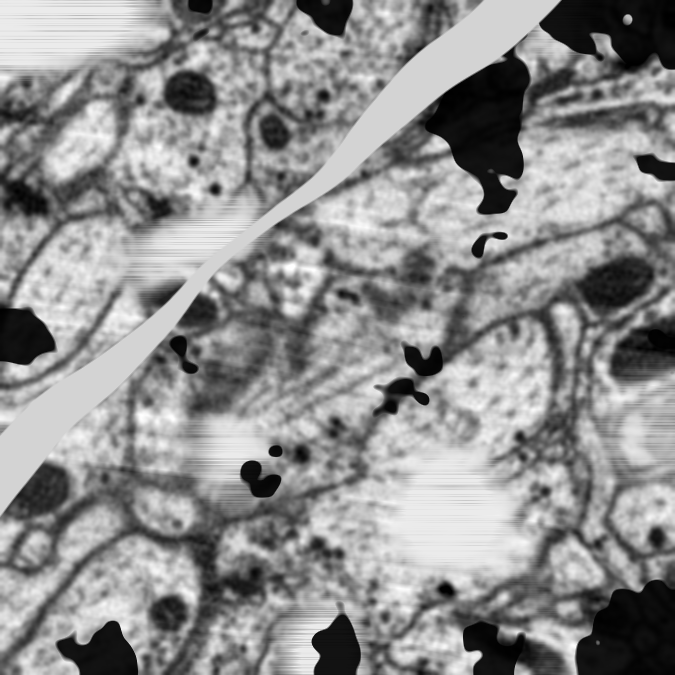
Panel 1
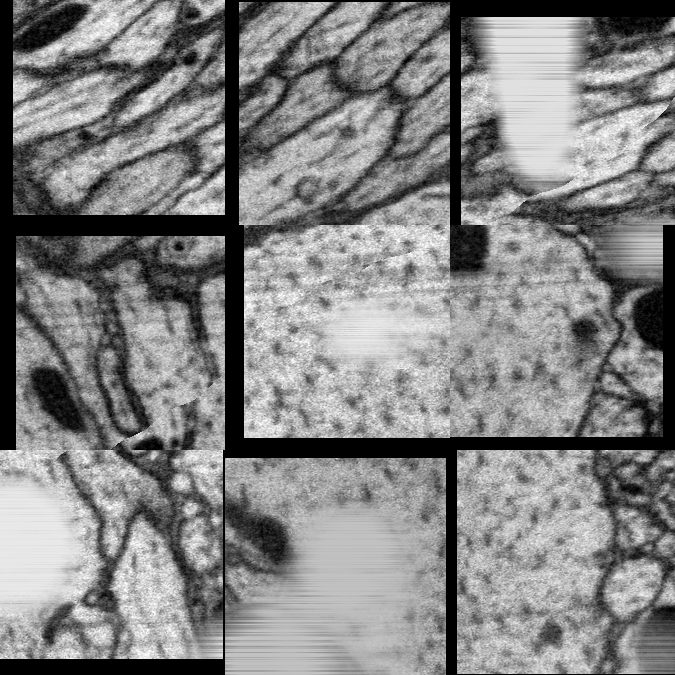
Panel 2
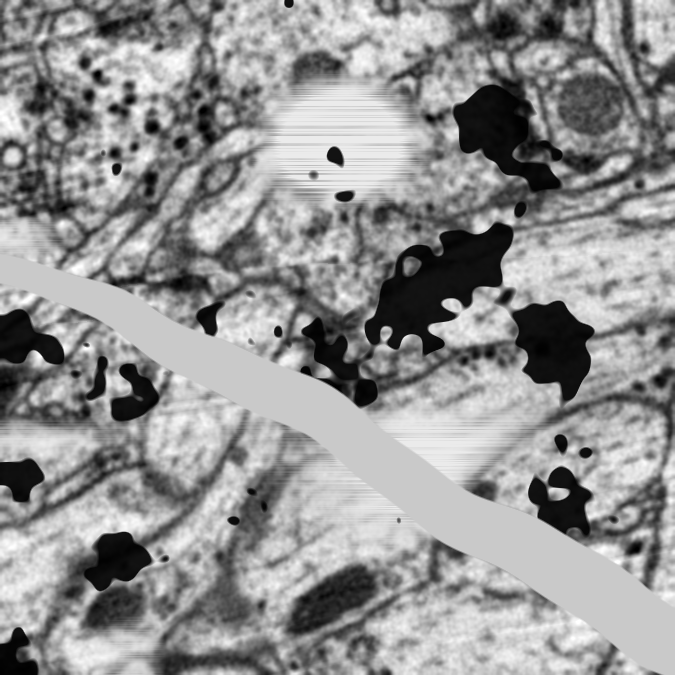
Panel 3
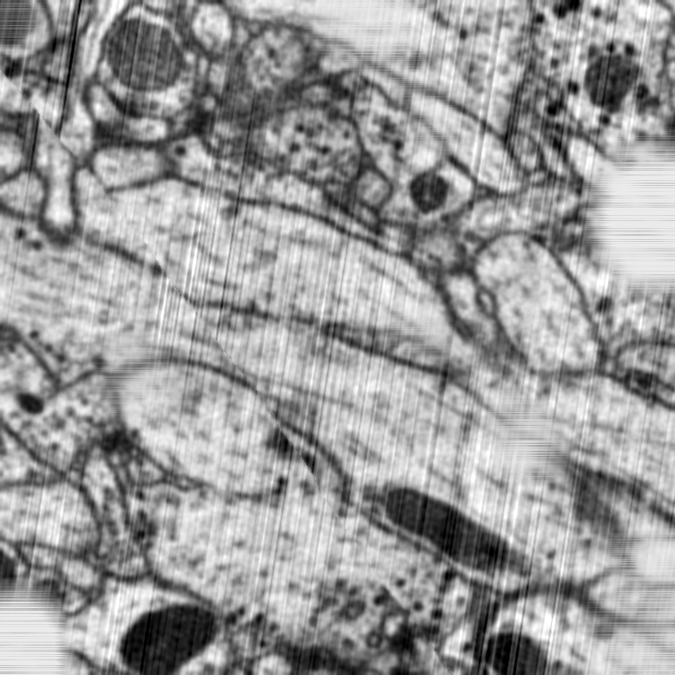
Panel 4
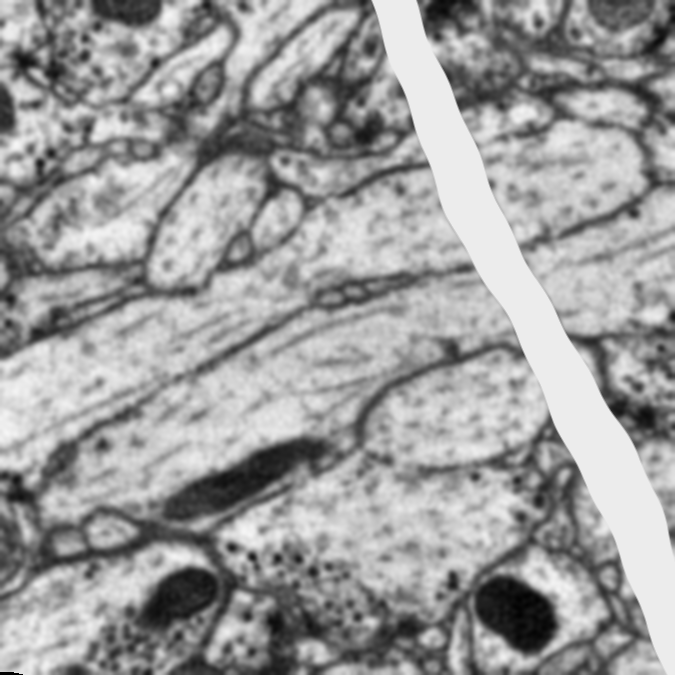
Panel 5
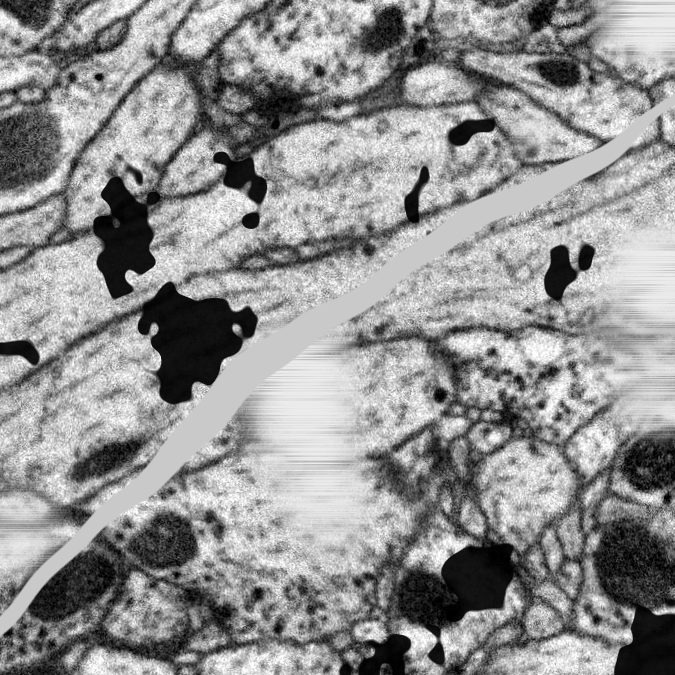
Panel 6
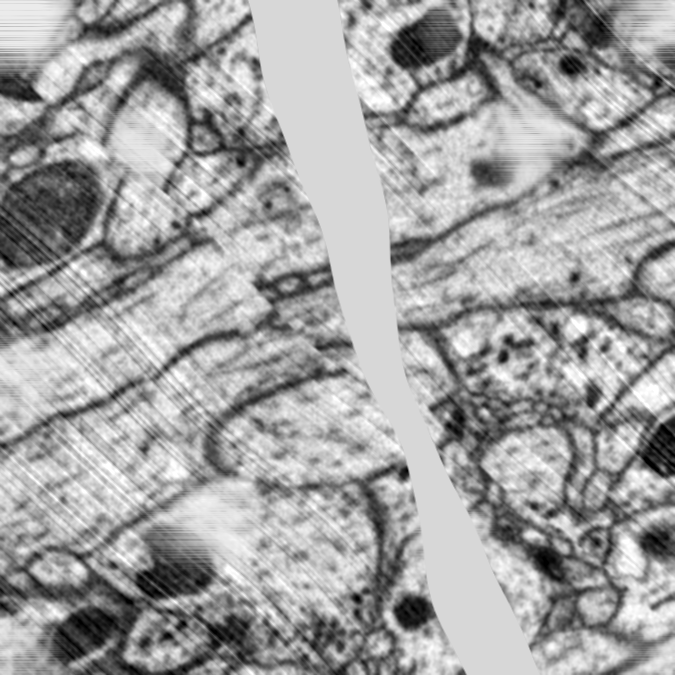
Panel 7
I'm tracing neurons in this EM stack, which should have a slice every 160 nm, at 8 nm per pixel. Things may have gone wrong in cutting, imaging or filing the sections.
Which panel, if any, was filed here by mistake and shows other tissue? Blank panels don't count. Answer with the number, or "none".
2

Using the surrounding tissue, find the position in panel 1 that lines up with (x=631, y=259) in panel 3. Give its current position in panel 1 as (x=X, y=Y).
(x=509, y=183)

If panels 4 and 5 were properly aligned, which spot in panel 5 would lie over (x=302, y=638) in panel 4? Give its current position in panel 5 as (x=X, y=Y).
(x=391, y=606)

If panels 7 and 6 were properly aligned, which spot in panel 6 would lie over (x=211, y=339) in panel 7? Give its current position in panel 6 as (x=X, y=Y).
(x=199, y=282)

